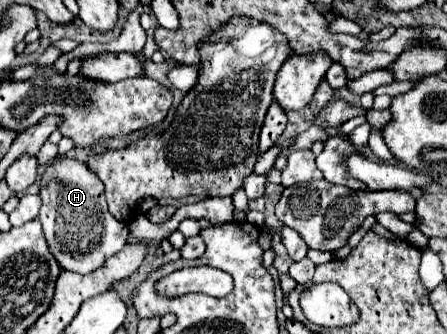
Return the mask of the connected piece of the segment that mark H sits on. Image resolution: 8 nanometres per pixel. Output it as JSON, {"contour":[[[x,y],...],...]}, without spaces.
{"contour":[[[75,159],[51,161],[41,179],[41,197],[43,207],[39,211],[39,221],[51,253],[65,271],[87,275],[99,269],[107,257],[113,257],[127,243],[127,225],[111,217],[103,183],[87,169],[87,165]]]}

